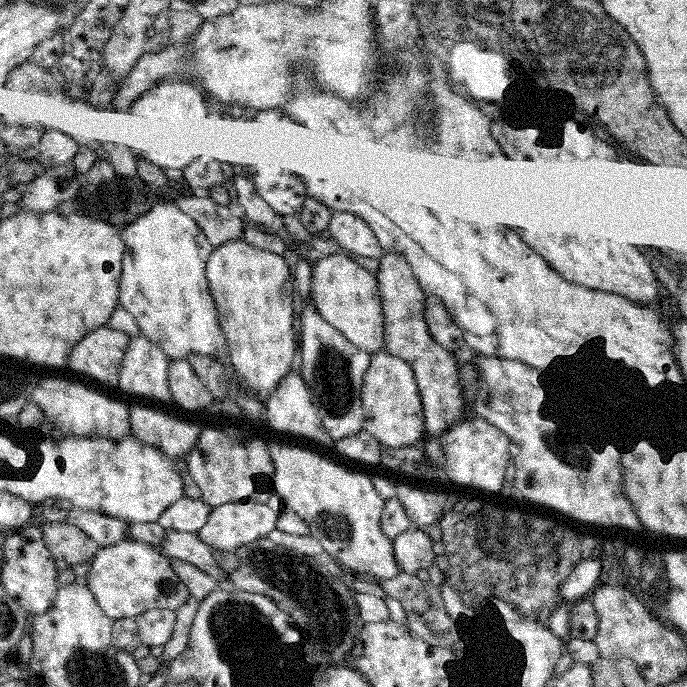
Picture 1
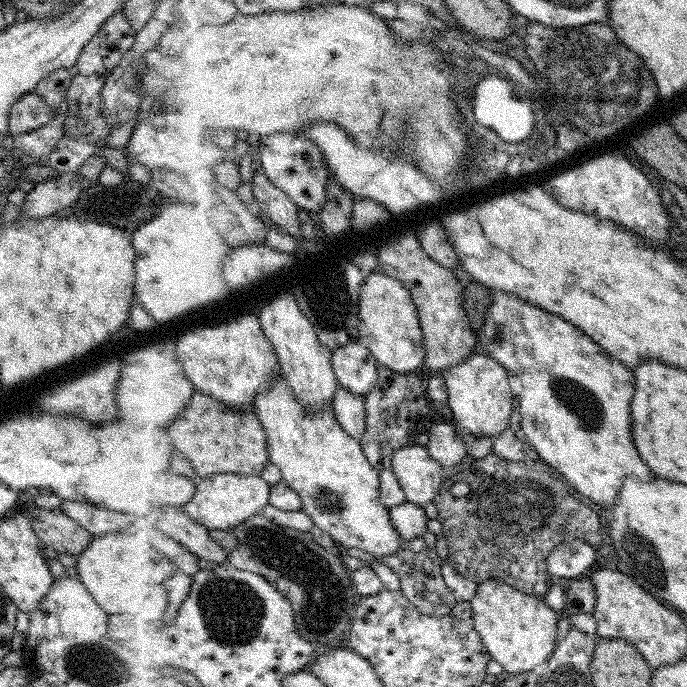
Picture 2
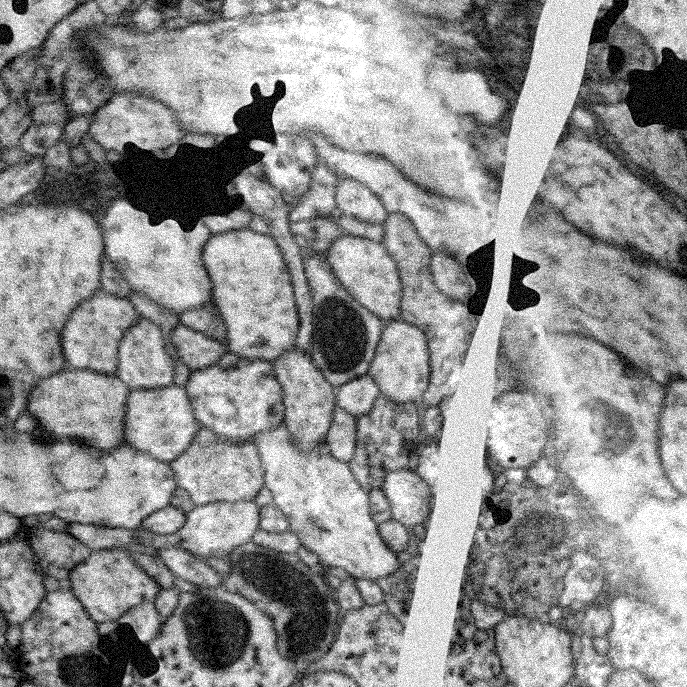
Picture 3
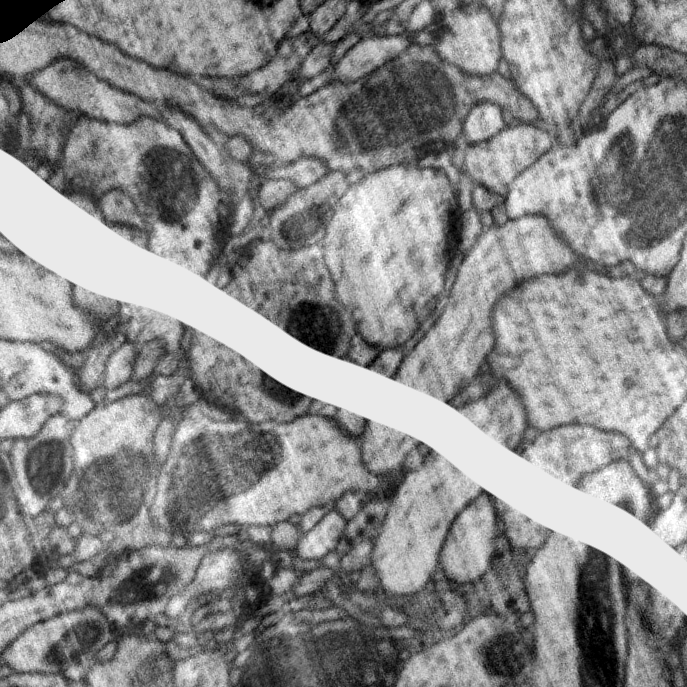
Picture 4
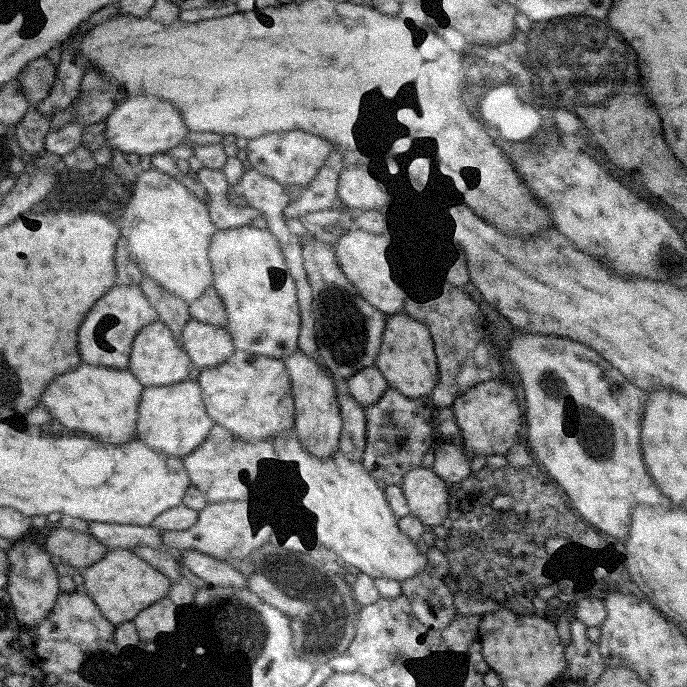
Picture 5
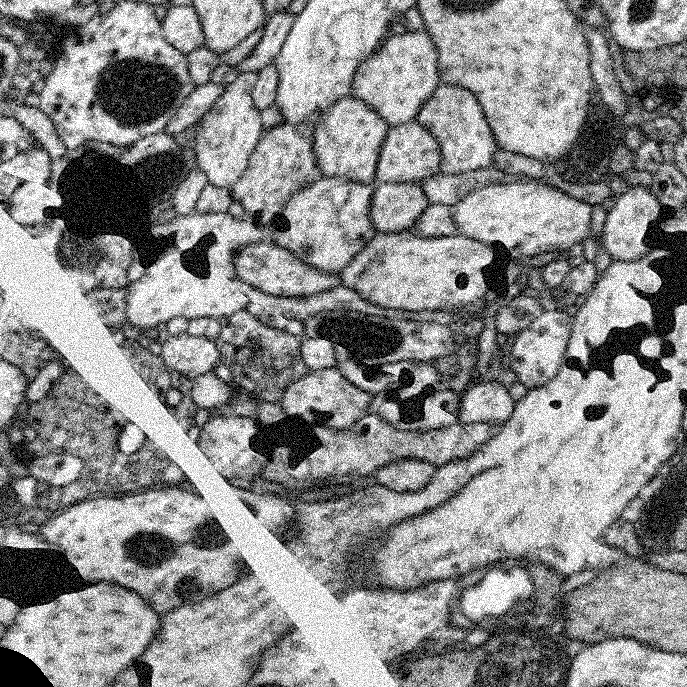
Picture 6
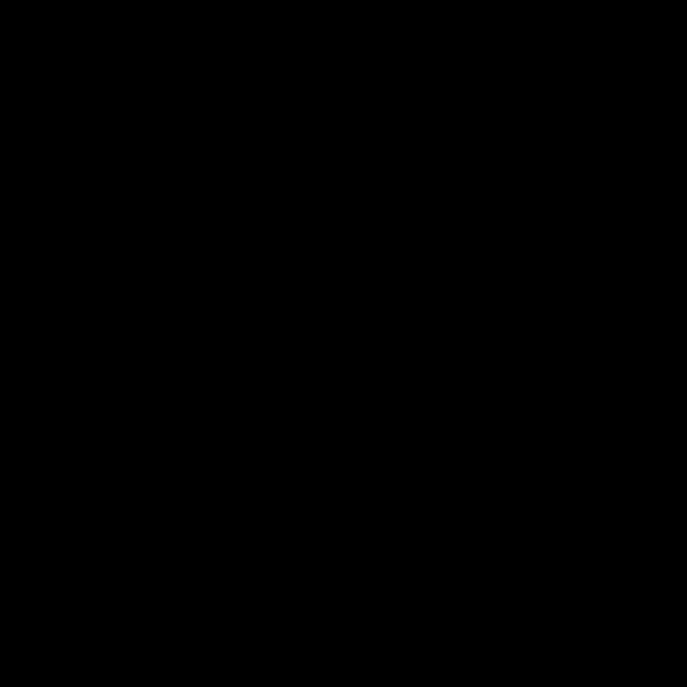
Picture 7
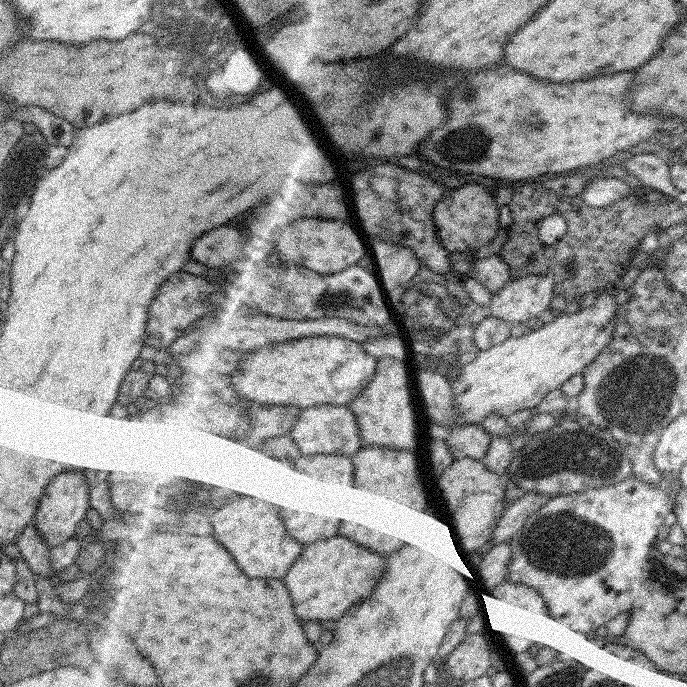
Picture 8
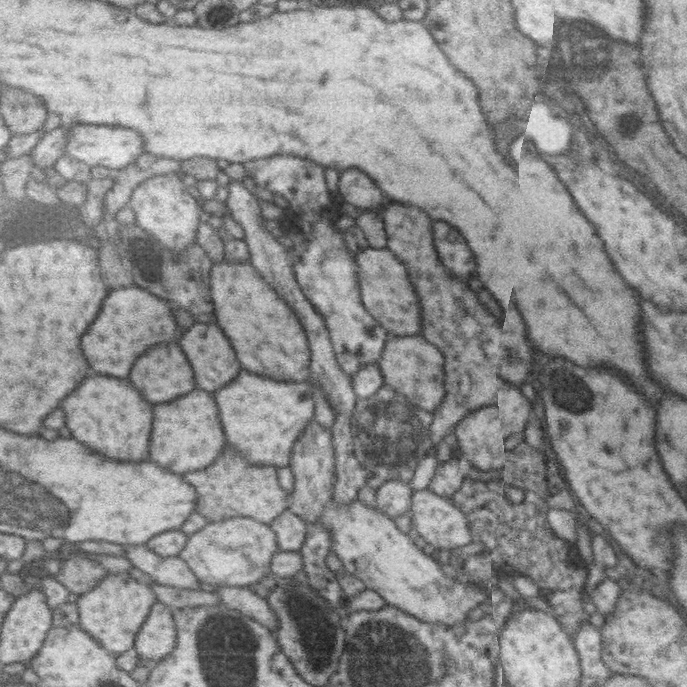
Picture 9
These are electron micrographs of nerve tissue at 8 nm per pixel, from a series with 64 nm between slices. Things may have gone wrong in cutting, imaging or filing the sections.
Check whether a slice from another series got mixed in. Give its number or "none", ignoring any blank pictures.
4

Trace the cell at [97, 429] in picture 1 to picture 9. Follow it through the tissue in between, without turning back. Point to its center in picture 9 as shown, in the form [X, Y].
[110, 414]

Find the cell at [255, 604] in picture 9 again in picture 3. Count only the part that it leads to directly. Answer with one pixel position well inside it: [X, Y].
[186, 566]

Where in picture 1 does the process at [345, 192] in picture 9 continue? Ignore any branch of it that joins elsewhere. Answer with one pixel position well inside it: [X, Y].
[351, 232]

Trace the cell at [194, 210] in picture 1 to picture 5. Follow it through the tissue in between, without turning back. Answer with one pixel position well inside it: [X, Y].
[226, 217]

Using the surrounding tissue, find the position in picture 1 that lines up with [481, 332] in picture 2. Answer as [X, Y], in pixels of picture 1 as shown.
[481, 400]

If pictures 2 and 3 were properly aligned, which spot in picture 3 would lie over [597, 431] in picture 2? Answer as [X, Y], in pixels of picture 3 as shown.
[617, 445]

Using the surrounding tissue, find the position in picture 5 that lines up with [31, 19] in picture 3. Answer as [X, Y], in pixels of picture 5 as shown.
[54, 18]

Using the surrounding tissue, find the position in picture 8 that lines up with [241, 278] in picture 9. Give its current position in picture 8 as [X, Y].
[265, 369]

